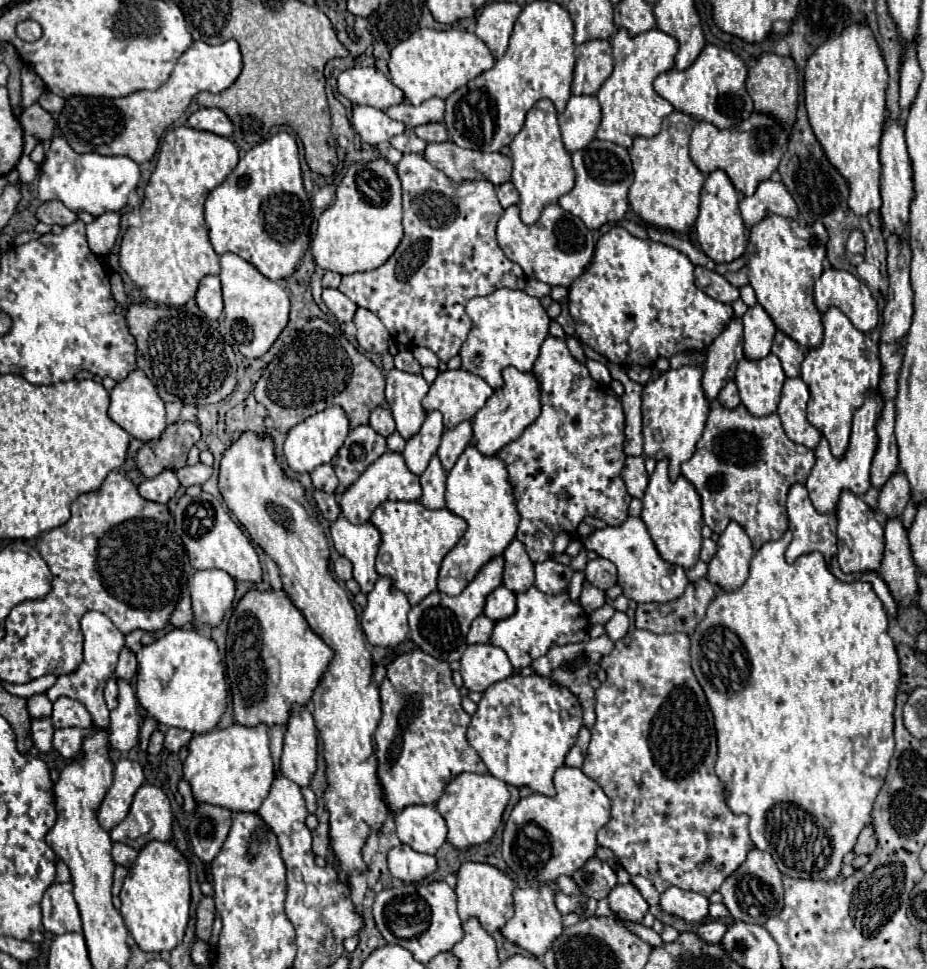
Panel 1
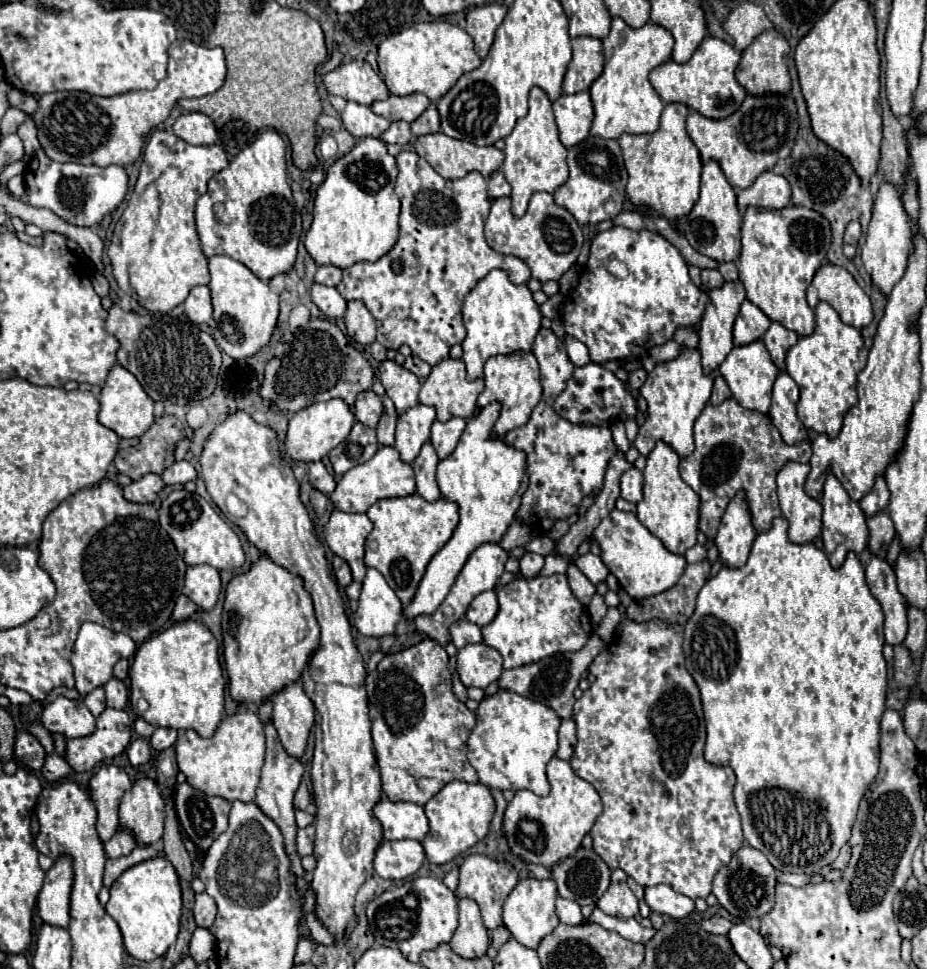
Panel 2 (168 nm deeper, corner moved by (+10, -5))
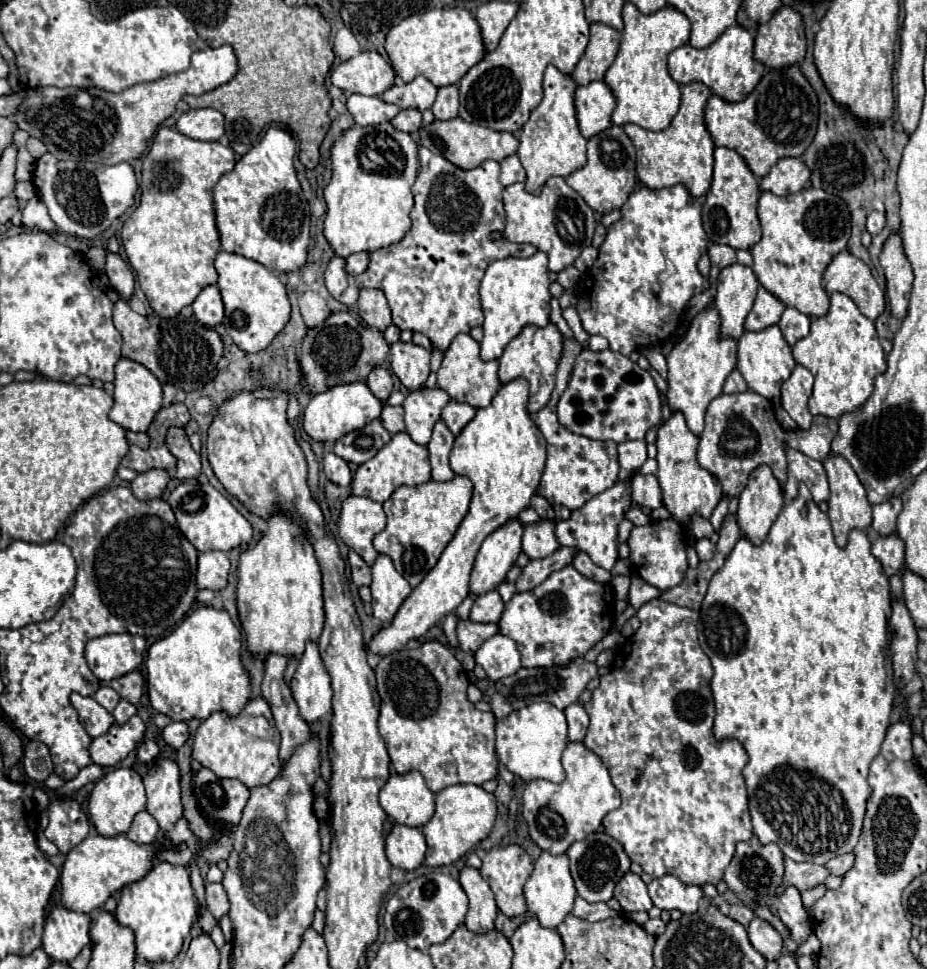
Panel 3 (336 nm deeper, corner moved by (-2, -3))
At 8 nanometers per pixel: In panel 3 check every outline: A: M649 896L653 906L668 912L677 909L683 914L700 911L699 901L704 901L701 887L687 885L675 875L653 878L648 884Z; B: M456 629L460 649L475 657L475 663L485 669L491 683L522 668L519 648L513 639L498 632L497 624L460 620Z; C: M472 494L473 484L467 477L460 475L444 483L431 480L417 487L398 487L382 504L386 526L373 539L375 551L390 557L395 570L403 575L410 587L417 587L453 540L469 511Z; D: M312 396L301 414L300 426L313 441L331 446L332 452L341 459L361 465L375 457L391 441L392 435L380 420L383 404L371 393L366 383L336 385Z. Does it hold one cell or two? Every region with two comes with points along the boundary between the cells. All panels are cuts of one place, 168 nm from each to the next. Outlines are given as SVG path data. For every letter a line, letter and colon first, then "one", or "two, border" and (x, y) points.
A: one
B: two, border (498, 632), (488, 638), (474, 652), (474, 655)
C: one
D: two, border (379, 419), (375, 418), (361, 428), (347, 432), (330, 445)

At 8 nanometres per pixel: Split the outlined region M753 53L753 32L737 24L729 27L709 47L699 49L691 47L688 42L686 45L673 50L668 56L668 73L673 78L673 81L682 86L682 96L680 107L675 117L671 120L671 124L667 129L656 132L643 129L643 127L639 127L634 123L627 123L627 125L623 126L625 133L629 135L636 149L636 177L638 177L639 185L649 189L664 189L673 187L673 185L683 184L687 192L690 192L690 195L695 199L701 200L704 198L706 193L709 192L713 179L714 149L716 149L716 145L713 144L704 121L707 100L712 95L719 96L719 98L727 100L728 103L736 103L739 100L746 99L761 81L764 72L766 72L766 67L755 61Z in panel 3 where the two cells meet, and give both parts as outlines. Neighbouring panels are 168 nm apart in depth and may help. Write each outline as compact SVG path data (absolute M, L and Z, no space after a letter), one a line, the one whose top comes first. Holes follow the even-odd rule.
M733 25L723 32L715 42L703 49L691 47L689 42L674 49L668 56L668 73L680 86L688 83L703 83L712 95L736 103L744 100L755 89L766 72L766 67L755 61L753 32Z
M698 82L682 85L681 92L680 107L667 129L653 132L634 123L627 123L623 129L636 149L636 177L639 185L649 189L664 189L683 184L690 195L701 200L709 192L713 179L716 145L704 121L704 110L712 93Z

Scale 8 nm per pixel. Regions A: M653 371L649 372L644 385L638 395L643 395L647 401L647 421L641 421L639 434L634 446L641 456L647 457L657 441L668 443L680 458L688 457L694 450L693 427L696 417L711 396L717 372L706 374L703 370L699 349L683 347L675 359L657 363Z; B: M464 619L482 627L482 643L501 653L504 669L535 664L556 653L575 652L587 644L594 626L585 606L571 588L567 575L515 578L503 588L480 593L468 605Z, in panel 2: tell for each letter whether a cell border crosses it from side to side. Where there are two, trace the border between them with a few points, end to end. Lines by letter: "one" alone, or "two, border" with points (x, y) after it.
A: one
B: two, border (496, 589), (498, 609), (494, 616), (482, 627)

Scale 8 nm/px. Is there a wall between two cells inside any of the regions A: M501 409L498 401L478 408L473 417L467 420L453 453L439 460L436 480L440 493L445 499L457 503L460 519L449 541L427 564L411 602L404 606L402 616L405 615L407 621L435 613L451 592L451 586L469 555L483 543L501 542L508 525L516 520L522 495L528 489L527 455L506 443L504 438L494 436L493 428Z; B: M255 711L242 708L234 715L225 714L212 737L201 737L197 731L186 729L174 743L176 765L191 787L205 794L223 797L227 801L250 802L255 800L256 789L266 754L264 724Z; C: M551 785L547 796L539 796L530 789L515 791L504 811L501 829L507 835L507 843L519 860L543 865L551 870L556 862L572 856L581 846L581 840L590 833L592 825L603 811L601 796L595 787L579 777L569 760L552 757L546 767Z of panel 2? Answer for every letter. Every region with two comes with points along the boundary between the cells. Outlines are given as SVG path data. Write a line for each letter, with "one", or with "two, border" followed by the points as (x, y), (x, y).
A: one
B: one
C: one

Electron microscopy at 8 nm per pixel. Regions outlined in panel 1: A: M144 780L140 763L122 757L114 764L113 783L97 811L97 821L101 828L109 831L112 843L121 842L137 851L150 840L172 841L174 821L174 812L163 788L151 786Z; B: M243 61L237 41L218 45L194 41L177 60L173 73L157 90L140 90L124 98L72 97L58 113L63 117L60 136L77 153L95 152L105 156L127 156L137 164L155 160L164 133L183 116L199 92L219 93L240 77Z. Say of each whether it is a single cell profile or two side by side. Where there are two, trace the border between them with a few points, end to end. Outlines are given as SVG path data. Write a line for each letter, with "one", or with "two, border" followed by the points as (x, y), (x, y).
A: two, border (143, 782), (136, 789), (126, 815), (110, 831)
B: one

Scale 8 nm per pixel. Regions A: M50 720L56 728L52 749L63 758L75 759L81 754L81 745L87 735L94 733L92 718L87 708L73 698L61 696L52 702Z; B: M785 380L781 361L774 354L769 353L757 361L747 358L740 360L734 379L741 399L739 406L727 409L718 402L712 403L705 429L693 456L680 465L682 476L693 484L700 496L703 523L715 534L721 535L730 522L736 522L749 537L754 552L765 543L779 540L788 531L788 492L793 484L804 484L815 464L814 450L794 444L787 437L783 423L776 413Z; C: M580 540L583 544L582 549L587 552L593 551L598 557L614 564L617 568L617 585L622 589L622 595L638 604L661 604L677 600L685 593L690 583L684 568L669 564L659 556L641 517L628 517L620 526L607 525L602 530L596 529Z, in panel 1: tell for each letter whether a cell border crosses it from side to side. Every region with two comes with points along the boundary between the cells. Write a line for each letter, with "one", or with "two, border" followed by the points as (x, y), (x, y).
A: two, border (91, 727), (70, 726), (56, 729)
B: two, border (740, 404), (758, 417), (775, 413)
C: one

